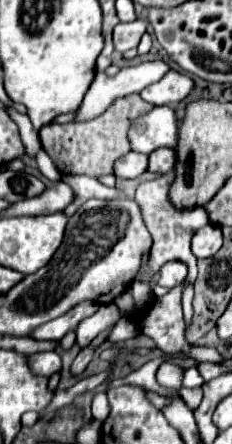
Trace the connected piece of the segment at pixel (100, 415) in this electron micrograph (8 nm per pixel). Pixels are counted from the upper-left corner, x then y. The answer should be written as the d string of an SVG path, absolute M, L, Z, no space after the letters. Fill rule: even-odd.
M96 395L93 398L91 413L92 417L96 421L100 421L100 423L106 419L106 415L110 415L110 403L108 403L108 397L106 395Z

